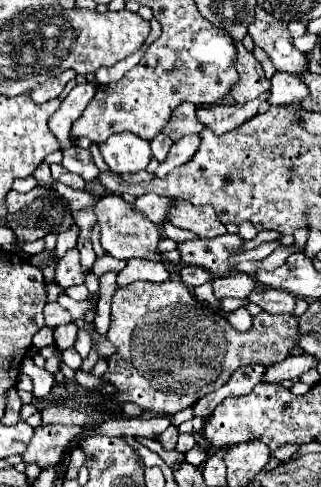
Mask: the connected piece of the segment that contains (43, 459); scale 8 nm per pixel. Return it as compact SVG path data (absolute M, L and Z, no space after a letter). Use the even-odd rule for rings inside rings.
M44 426L34 428L34 438L28 444L22 460L26 464L38 464L40 470L48 470L60 464L68 444L84 432L80 426Z

